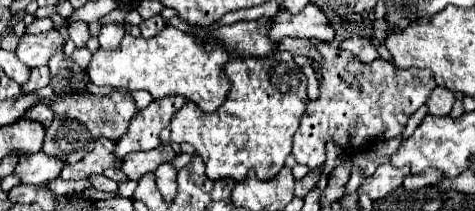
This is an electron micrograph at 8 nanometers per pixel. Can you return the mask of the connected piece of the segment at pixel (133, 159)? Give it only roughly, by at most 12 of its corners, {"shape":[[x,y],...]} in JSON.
{"shape":[[170,145],[152,151],[130,153],[124,157],[122,171],[128,179],[138,181],[154,173],[158,165],[170,161]]}

